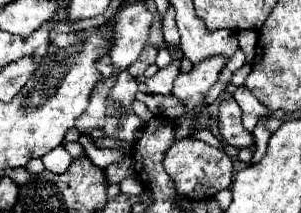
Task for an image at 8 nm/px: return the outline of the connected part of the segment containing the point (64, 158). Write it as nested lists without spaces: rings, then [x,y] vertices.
[[[62,145],[53,149],[50,153],[41,158],[45,169],[56,174],[64,173],[72,162],[70,154],[62,147]]]

